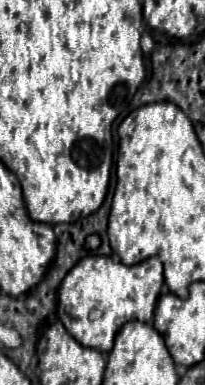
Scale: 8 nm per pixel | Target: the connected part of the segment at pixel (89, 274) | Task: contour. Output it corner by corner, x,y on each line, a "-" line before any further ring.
86,256
66,274
60,284
58,318
82,346
110,352
114,346
114,336
126,322
152,320
162,284
162,262
154,256
134,266
126,266
108,256

